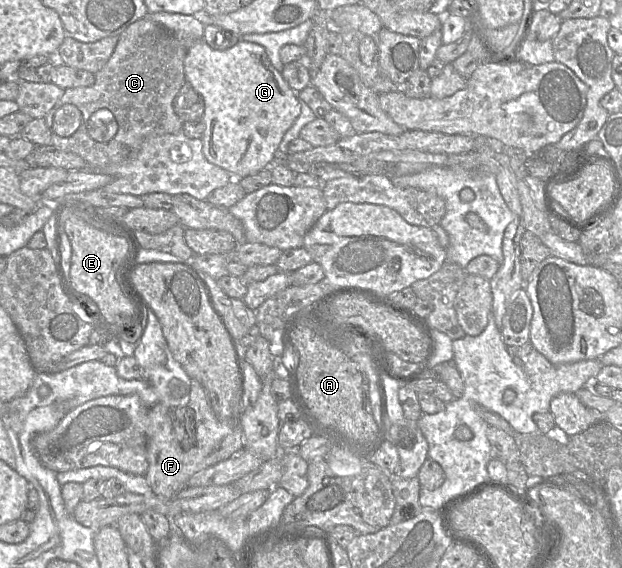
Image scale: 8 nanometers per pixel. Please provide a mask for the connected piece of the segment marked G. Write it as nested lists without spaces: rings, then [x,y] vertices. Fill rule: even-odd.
[[[199,40],[188,49],[184,60],[184,69],[186,81],[189,82],[194,90],[204,99],[205,109],[202,120],[205,124],[205,130],[201,139],[203,142],[202,152],[205,158],[210,163],[226,170],[236,179],[254,175],[263,169],[269,168],[275,161],[275,151],[277,150],[284,134],[293,125],[297,117],[300,115],[301,106],[297,93],[295,93],[288,86],[288,84],[282,78],[281,73],[279,73],[272,66],[264,47],[256,43],[240,40],[231,48],[228,48],[226,50],[215,50],[211,48],[206,43],[206,41]]]

